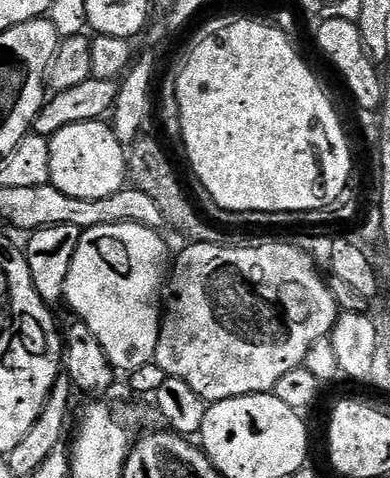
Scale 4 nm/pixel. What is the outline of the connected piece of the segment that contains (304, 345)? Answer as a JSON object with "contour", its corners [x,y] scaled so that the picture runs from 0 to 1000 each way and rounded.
{"contour":[[[500,506],[477,517],[446,548],[441,542],[428,573],[408,720],[392,738],[392,755],[418,770],[426,787],[469,795],[469,803],[500,812],[500,820],[510,820],[510,828],[521,828],[536,845],[636,824],[692,822],[733,778],[782,764],[797,720],[851,692],[856,667],[846,661],[859,649],[854,628],[823,626],[823,649],[803,649],[803,674],[787,674],[769,655],[749,665],[682,617],[662,615],[638,588],[587,554],[587,523],[579,517],[556,506]]]}

